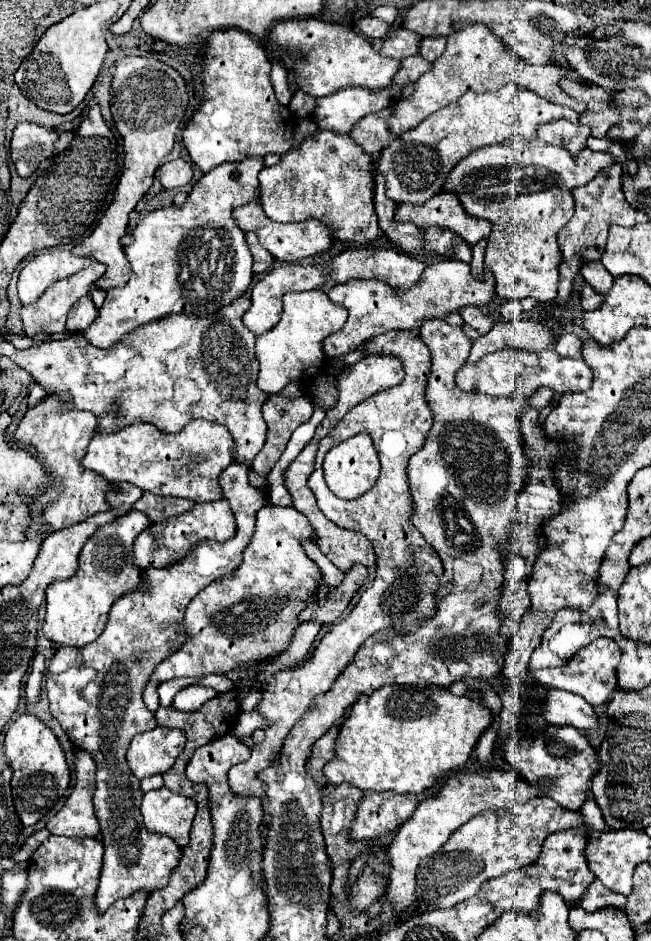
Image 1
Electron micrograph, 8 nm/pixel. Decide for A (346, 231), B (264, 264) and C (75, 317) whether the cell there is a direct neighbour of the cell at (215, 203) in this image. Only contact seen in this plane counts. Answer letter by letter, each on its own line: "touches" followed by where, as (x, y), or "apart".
A: touches (259, 183)
B: touches (249, 252)
C: touches (92, 323)

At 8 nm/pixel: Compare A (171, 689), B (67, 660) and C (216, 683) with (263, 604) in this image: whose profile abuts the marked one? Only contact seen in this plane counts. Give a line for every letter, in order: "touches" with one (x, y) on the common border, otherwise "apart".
A: touches (170, 679)
B: touches (190, 602)
C: touches (211, 673)

